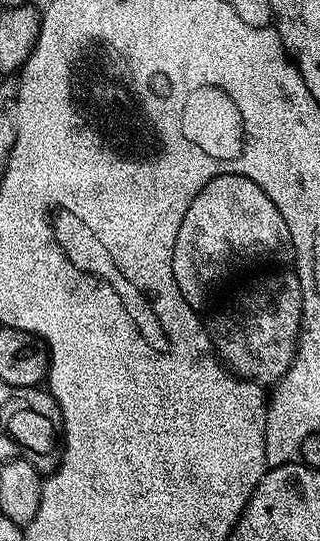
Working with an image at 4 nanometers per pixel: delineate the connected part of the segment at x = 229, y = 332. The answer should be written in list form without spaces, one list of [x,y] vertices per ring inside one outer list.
[[[294,272],[267,273],[251,281],[231,301],[227,313],[215,313],[206,322],[211,347],[234,376],[271,387],[294,362],[302,328],[302,295]]]

